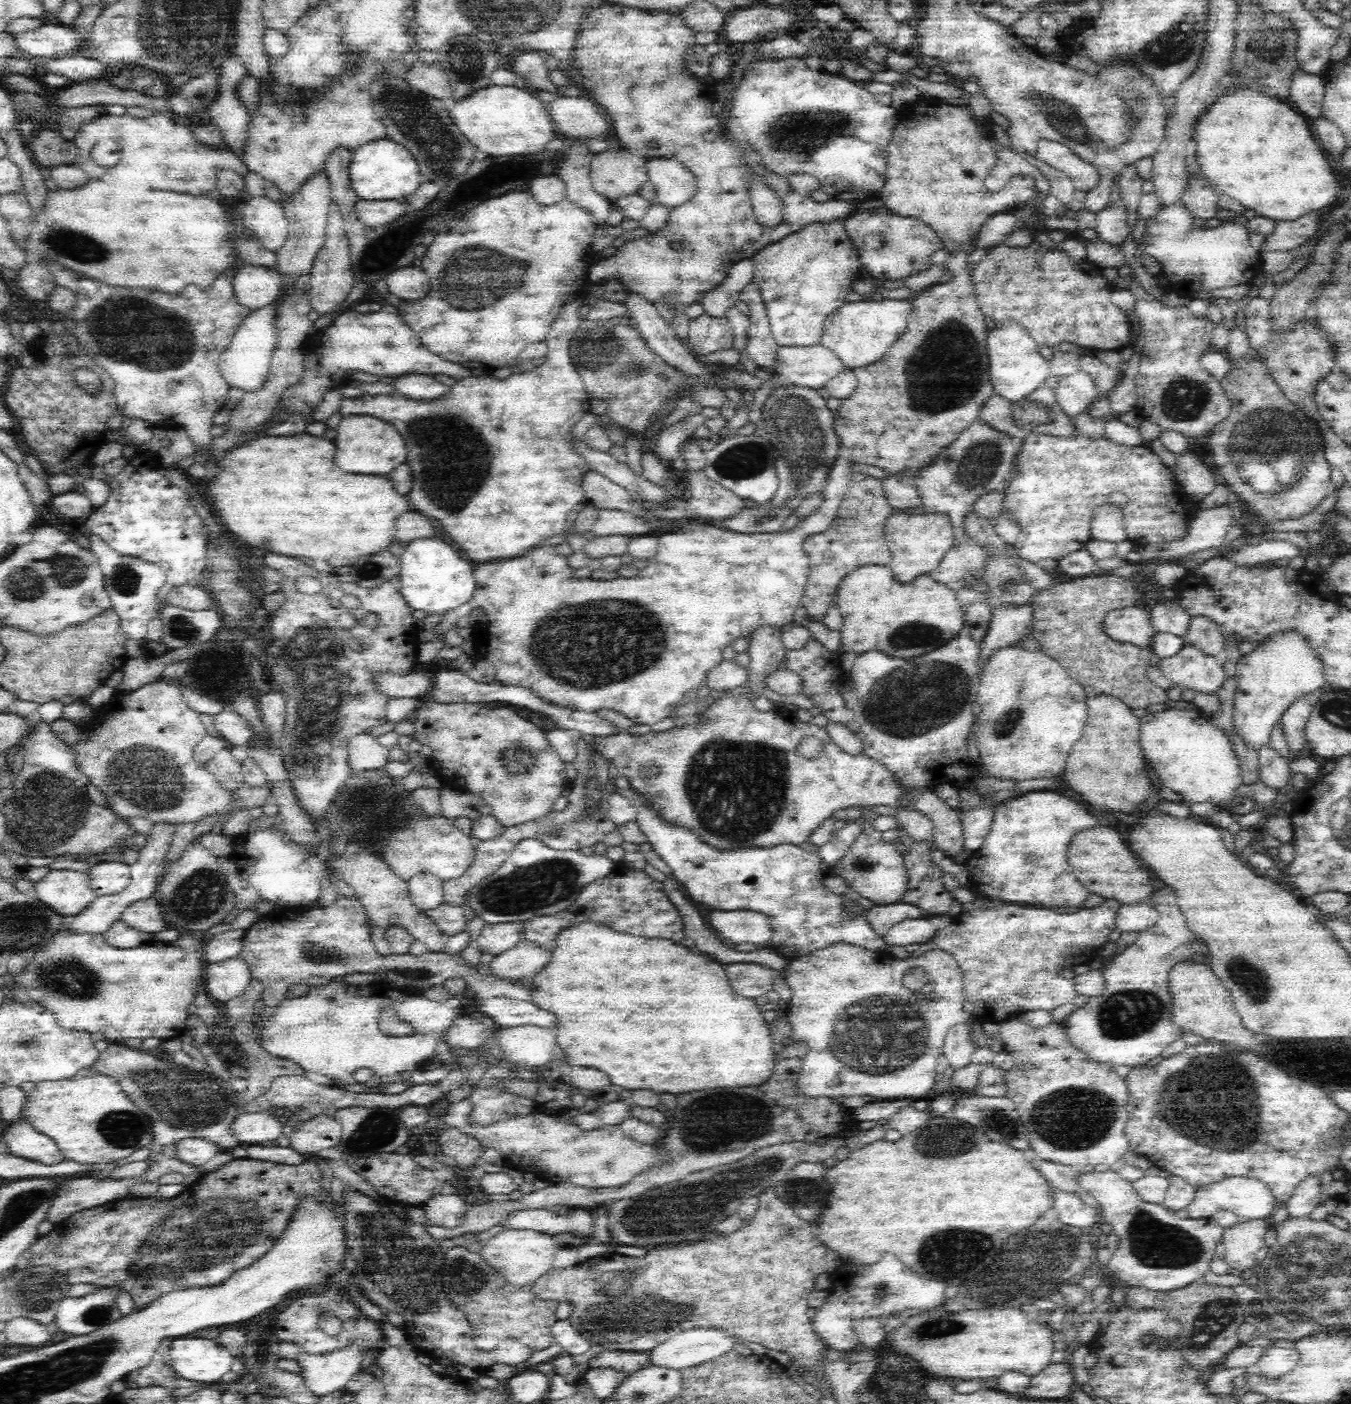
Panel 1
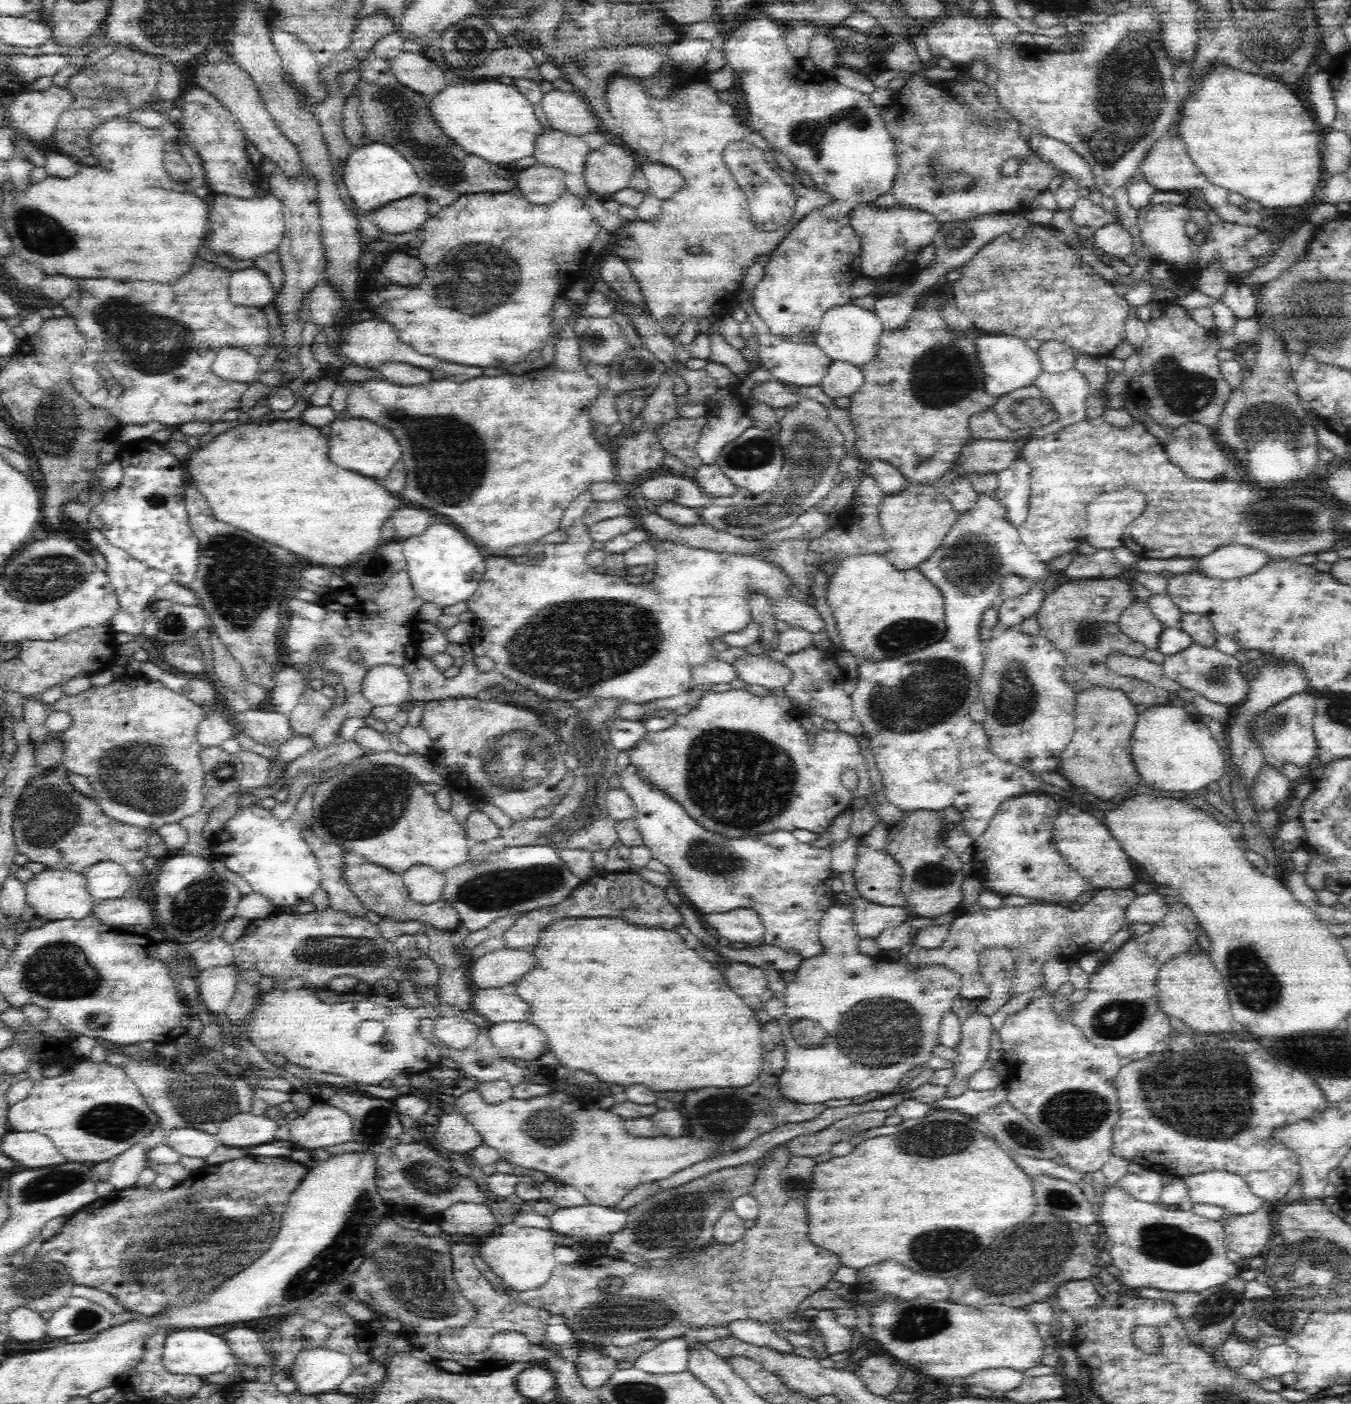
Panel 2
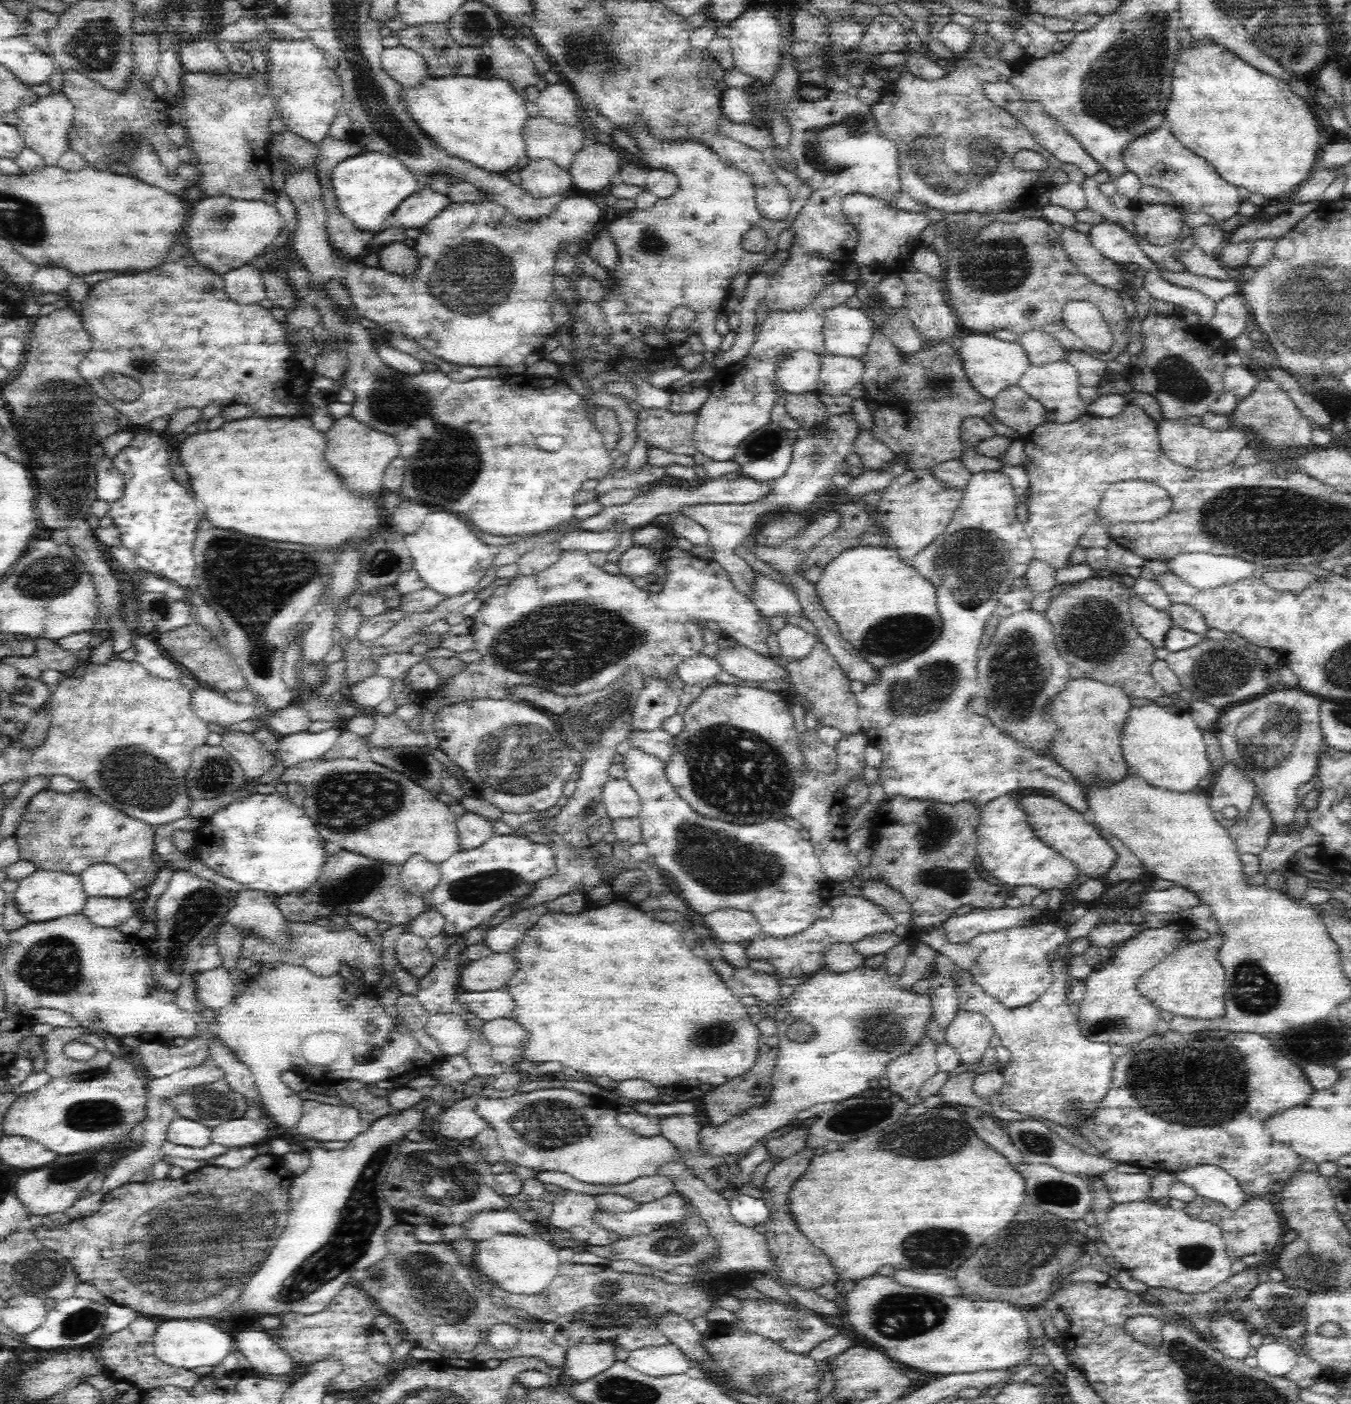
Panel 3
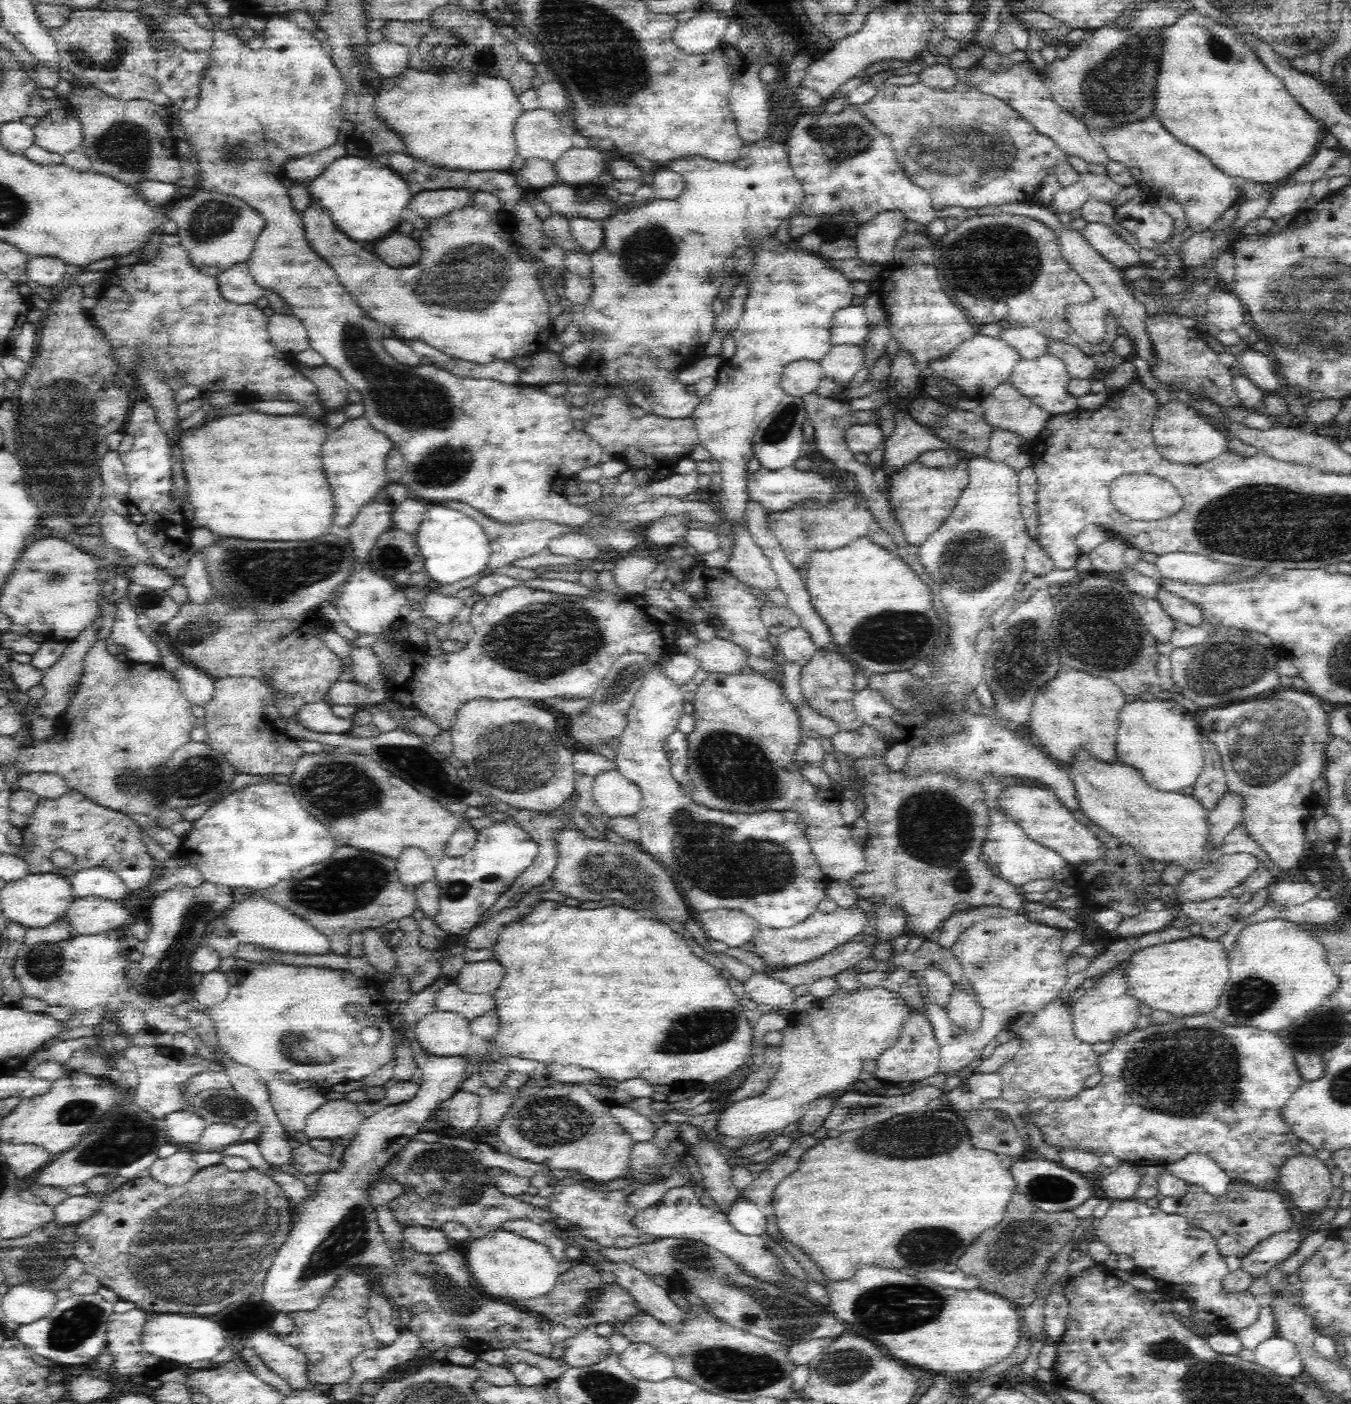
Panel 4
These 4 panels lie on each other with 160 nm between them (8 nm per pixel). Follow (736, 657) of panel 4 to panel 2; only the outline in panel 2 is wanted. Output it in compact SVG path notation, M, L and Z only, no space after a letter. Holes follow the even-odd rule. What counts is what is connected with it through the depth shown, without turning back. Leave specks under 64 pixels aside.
M746 655L733 662L738 679L765 689L785 689L793 679L792 671L783 663L766 655Z

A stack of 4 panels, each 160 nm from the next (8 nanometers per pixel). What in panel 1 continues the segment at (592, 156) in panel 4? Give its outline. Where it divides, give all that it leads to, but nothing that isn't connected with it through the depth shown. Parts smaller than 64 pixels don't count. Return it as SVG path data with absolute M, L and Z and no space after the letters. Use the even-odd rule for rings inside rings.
M606 150L592 157L591 183L593 189L612 202L617 198L637 194L647 177L645 157L624 152Z

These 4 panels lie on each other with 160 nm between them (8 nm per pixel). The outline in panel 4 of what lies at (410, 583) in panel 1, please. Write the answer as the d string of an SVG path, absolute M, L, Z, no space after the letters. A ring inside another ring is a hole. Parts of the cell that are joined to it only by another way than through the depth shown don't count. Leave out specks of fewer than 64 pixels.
M446 506L429 507L415 537L424 560L423 572L437 585L456 584L484 572L489 564L491 552L486 533L479 523L460 511Z

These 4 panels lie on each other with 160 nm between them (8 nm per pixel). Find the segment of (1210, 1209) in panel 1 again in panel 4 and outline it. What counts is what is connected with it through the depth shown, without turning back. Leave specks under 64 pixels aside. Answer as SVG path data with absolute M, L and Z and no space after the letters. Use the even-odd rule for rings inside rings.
M1188 1154L1178 1162L1165 1165L1165 1170L1187 1182L1190 1186L1198 1186L1205 1194L1221 1197L1228 1194L1230 1177L1208 1155Z

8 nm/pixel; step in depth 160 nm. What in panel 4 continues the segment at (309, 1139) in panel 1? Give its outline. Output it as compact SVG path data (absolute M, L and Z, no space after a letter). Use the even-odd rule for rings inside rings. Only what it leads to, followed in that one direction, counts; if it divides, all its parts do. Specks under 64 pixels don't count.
M346 1099L326 1101L306 1116L308 1138L352 1138L365 1117L353 1102Z

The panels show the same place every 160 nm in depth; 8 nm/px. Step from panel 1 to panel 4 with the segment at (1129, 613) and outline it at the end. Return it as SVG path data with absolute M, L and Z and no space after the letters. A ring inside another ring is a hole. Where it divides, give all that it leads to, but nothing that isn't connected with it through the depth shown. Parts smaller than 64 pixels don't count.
M1132 593L1132 602L1135 612L1139 614L1141 622L1146 625L1157 644L1169 642L1176 622L1161 604L1156 599L1149 599L1136 593Z

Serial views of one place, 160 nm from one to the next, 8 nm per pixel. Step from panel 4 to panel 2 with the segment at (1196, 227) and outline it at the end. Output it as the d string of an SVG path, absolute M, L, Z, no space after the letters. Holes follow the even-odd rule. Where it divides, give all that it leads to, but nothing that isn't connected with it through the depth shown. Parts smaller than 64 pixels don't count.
M1168 134L1164 135L1158 142L1154 143L1150 152L1140 163L1138 172L1143 174L1145 181L1148 182L1148 184L1151 184L1157 191L1180 192L1186 194L1188 197L1191 194L1196 194L1196 192L1198 192L1198 194L1203 196L1203 200L1212 206L1215 213L1218 214L1224 222L1258 228L1264 220L1273 218L1276 214L1273 212L1272 214L1267 215L1264 214L1264 210L1246 213L1242 212L1239 207L1228 203L1228 199L1226 199L1227 190L1208 181L1206 176L1204 176L1204 173L1198 170L1192 157L1188 154L1182 139L1172 139Z

